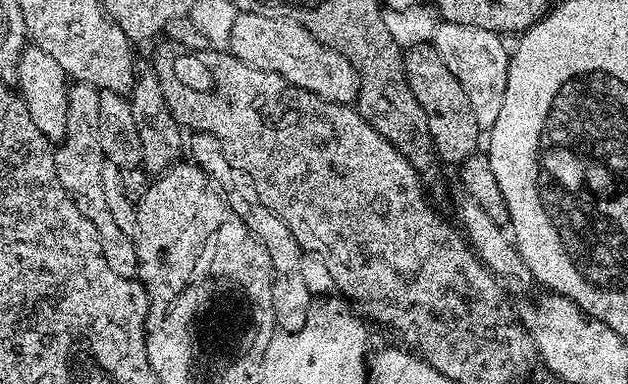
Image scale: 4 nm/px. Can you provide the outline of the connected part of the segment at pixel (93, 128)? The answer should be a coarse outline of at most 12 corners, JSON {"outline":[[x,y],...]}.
{"outline":[[75,82],[53,150],[57,180],[97,228],[105,264],[139,272],[101,184],[99,91]]}

